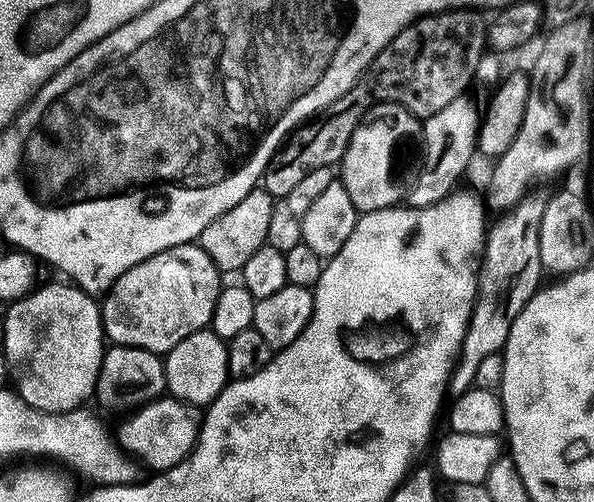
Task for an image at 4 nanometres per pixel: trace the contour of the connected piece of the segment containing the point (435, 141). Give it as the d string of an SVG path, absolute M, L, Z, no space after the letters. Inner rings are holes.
M466 95L453 98L449 106L423 120L423 151L414 183L405 197L410 208L428 208L450 195L477 150L480 109Z

